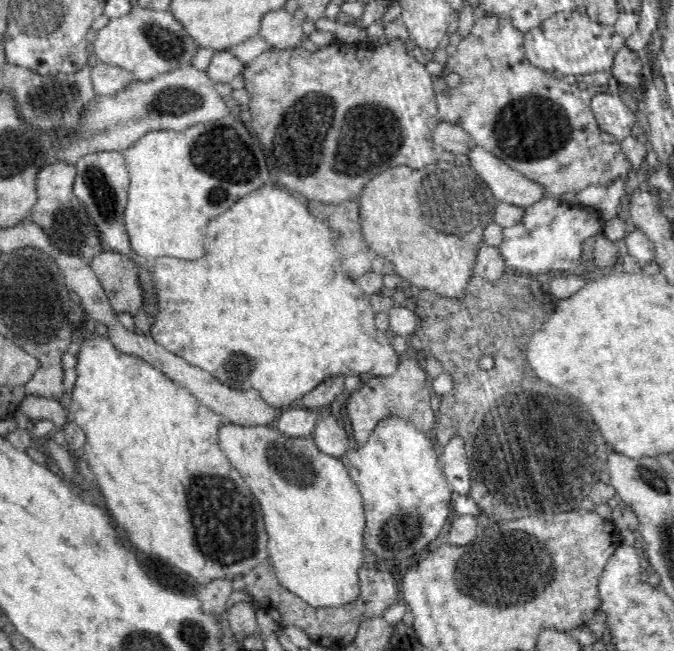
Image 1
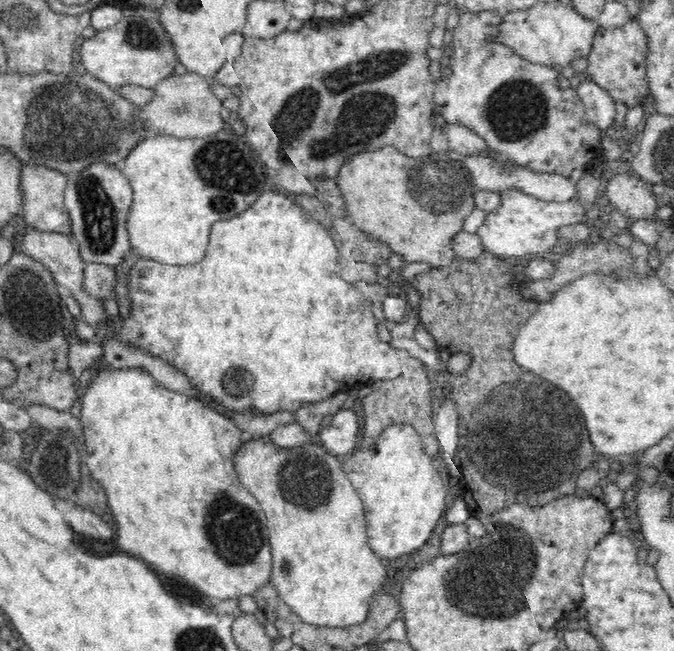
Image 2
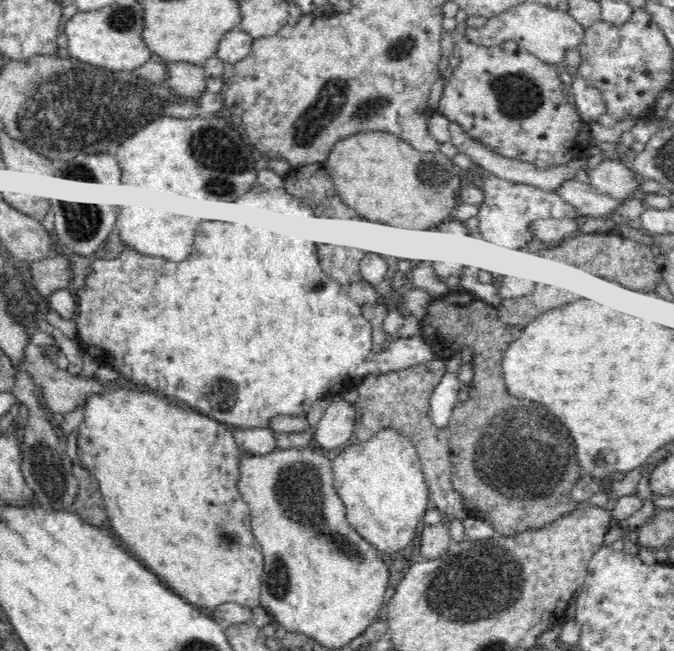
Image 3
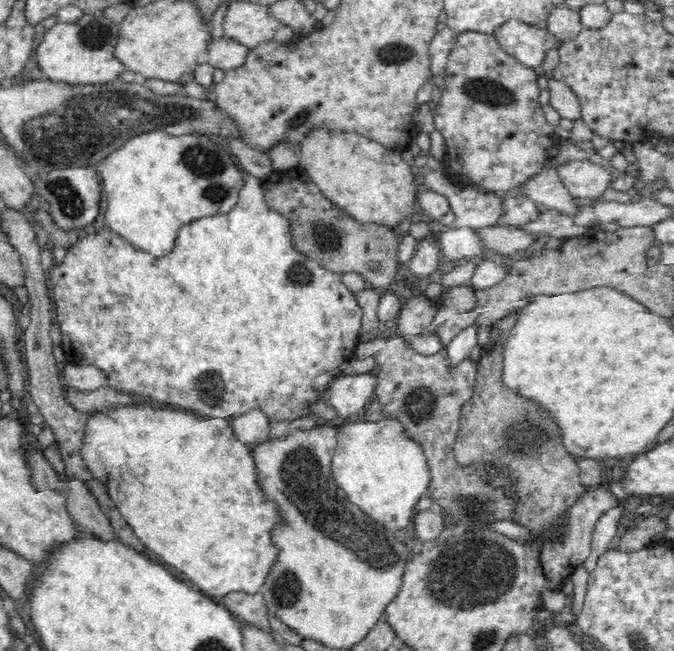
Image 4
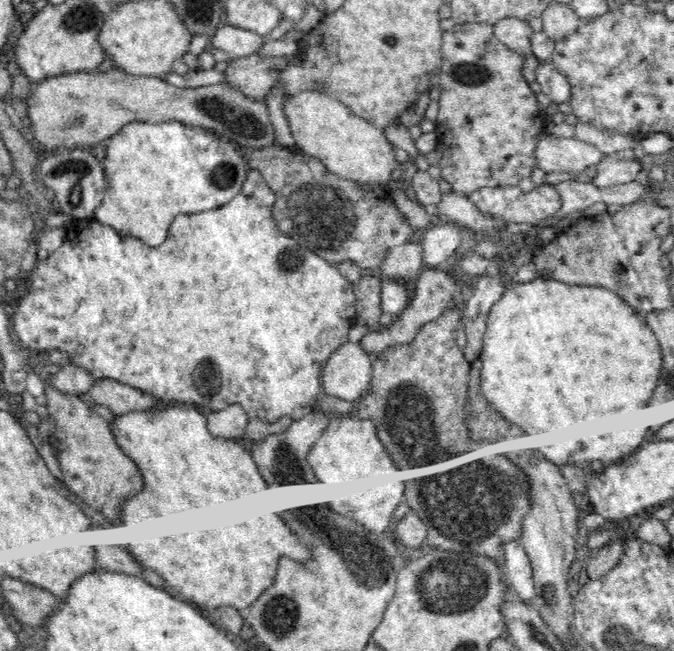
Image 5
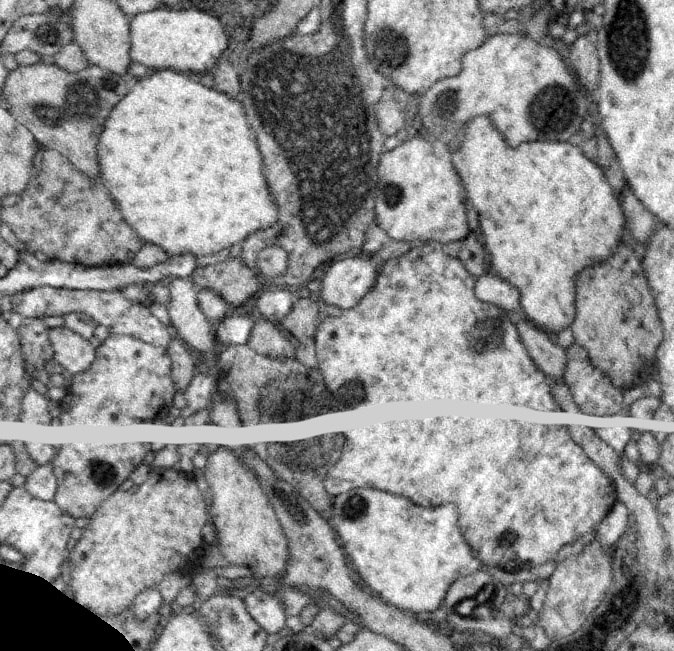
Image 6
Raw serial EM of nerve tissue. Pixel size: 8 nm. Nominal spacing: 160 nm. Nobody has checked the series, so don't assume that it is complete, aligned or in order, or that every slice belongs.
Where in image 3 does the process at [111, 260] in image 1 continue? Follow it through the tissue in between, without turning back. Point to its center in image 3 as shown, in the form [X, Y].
[52, 274]

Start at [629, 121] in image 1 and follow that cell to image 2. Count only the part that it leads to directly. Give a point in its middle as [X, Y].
[599, 106]

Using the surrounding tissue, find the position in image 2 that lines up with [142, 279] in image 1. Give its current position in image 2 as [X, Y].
[146, 288]

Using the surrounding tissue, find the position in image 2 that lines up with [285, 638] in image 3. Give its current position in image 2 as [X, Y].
[291, 636]

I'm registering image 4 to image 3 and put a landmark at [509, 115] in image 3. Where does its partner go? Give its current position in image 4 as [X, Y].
[500, 127]

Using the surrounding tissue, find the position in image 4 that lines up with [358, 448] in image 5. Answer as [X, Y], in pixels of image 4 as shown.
[366, 451]

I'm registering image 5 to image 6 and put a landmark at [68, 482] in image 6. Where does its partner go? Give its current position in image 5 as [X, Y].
[479, 45]

